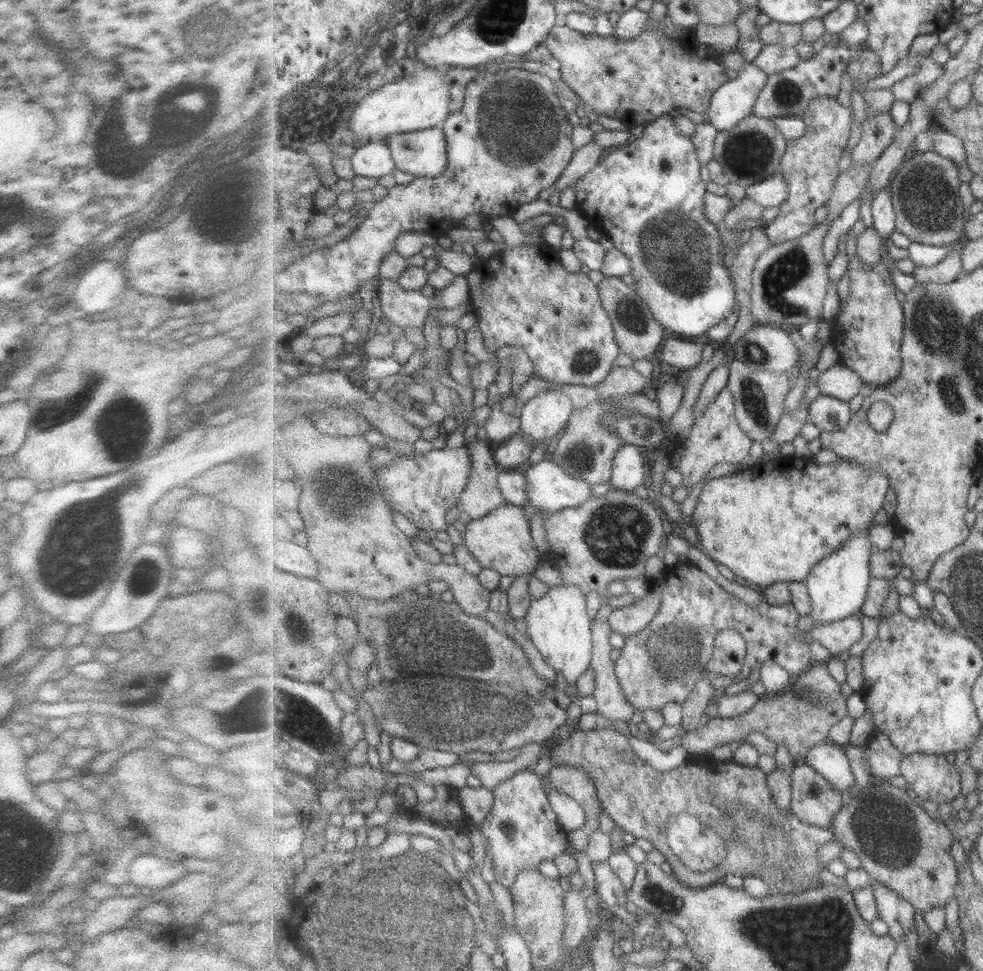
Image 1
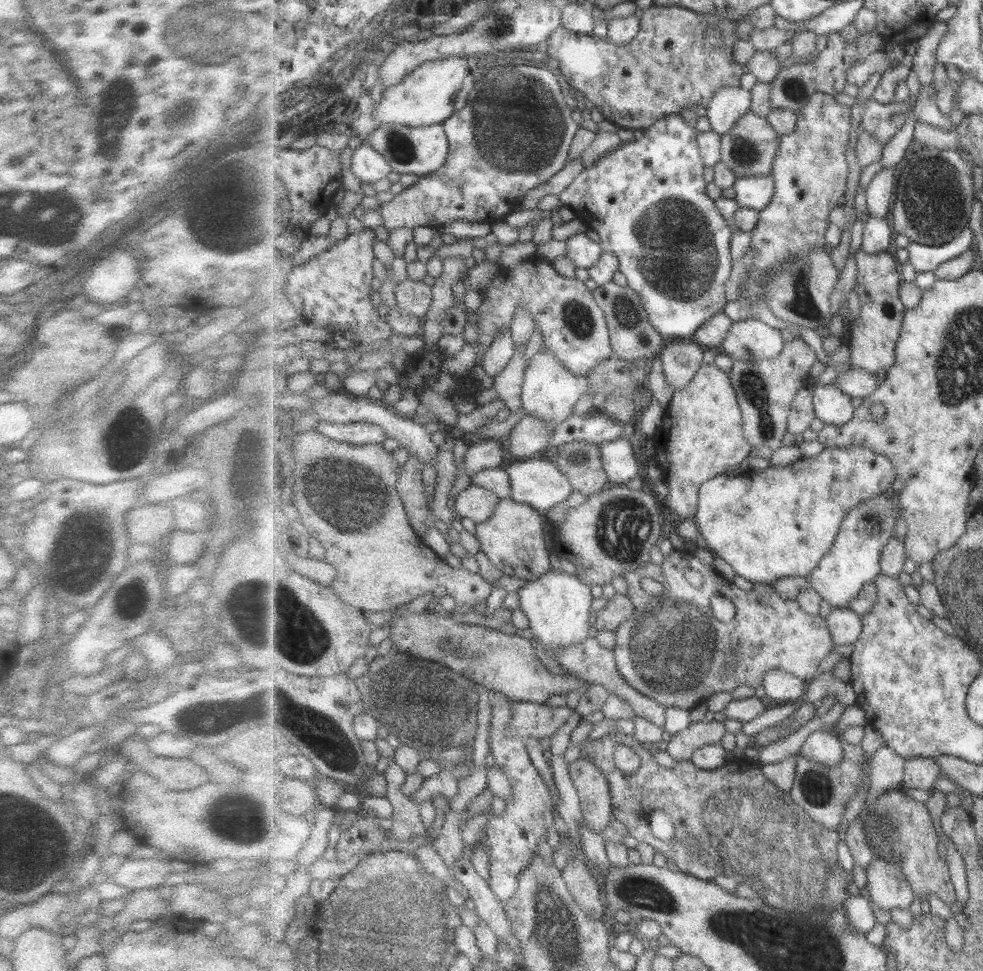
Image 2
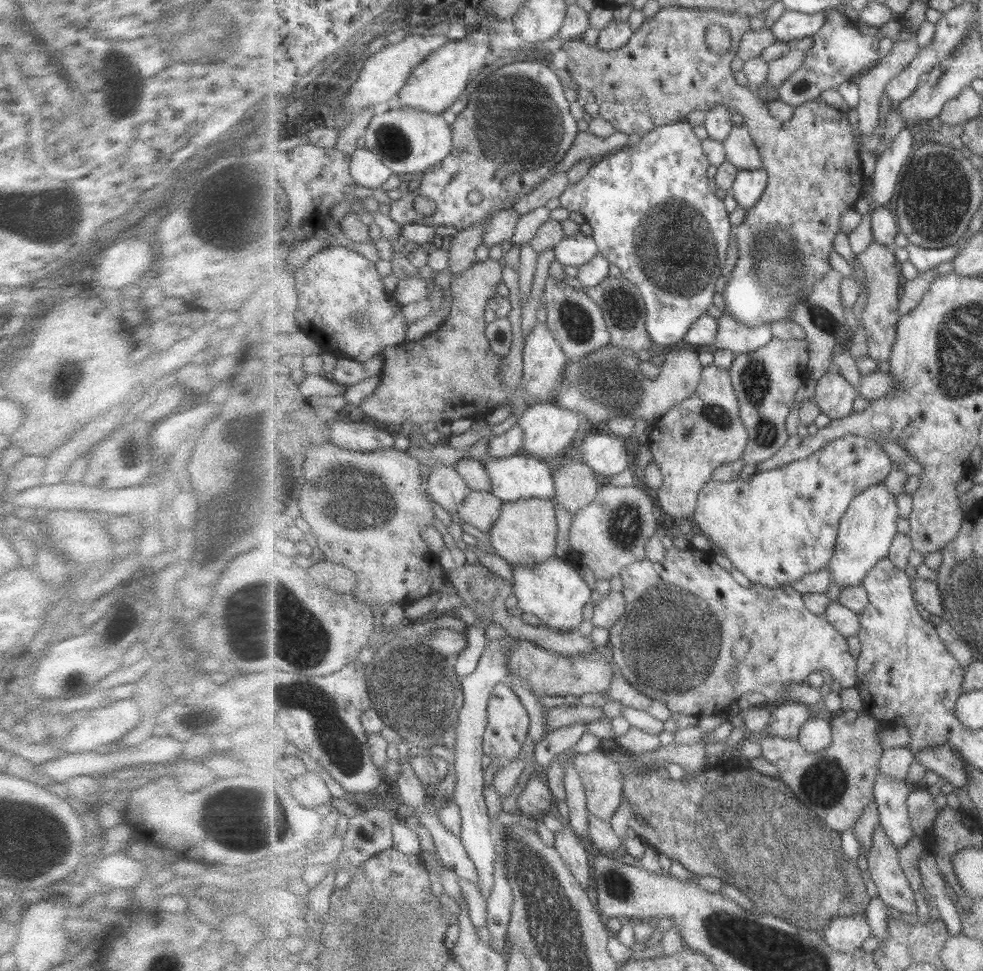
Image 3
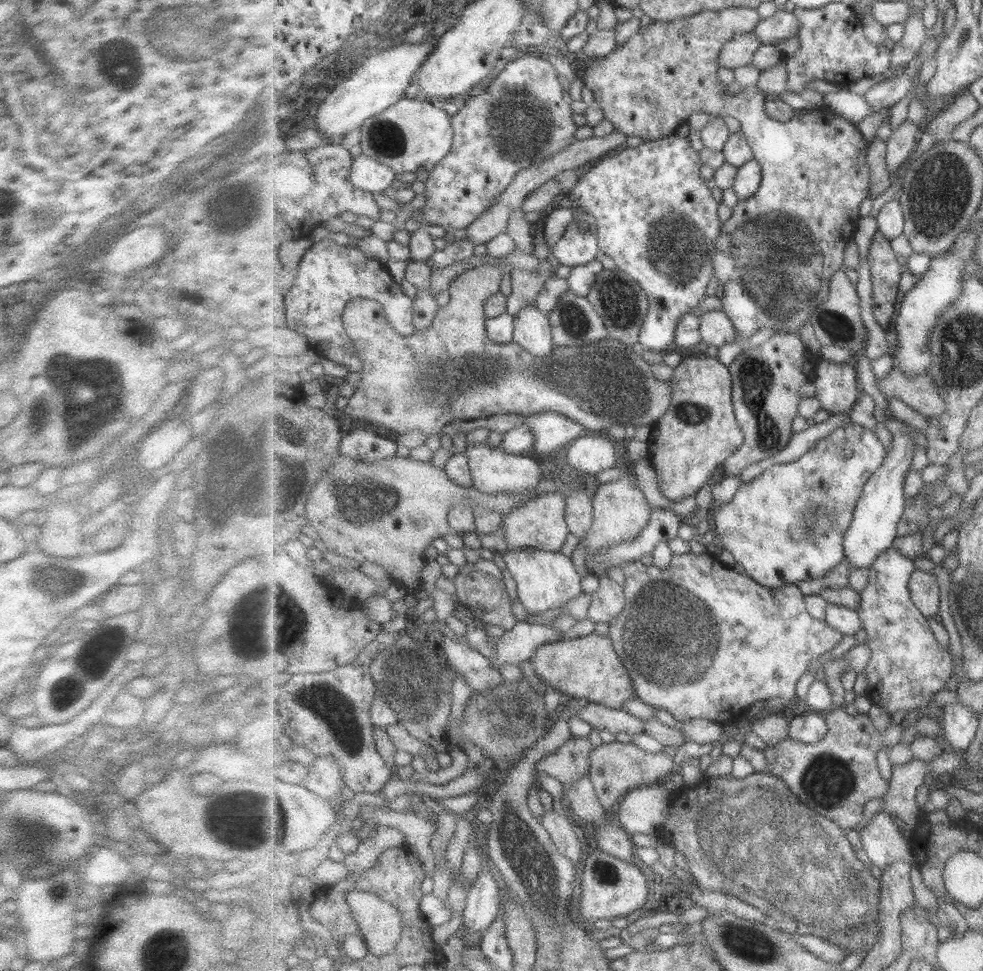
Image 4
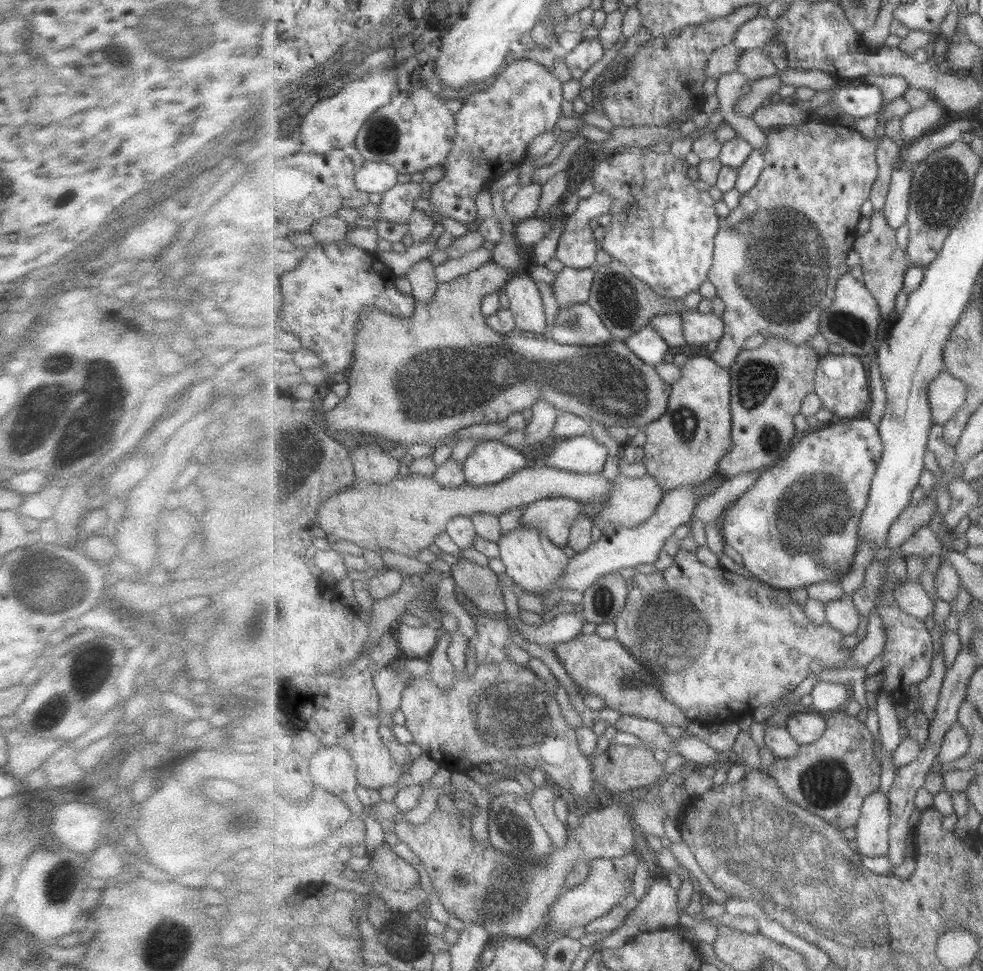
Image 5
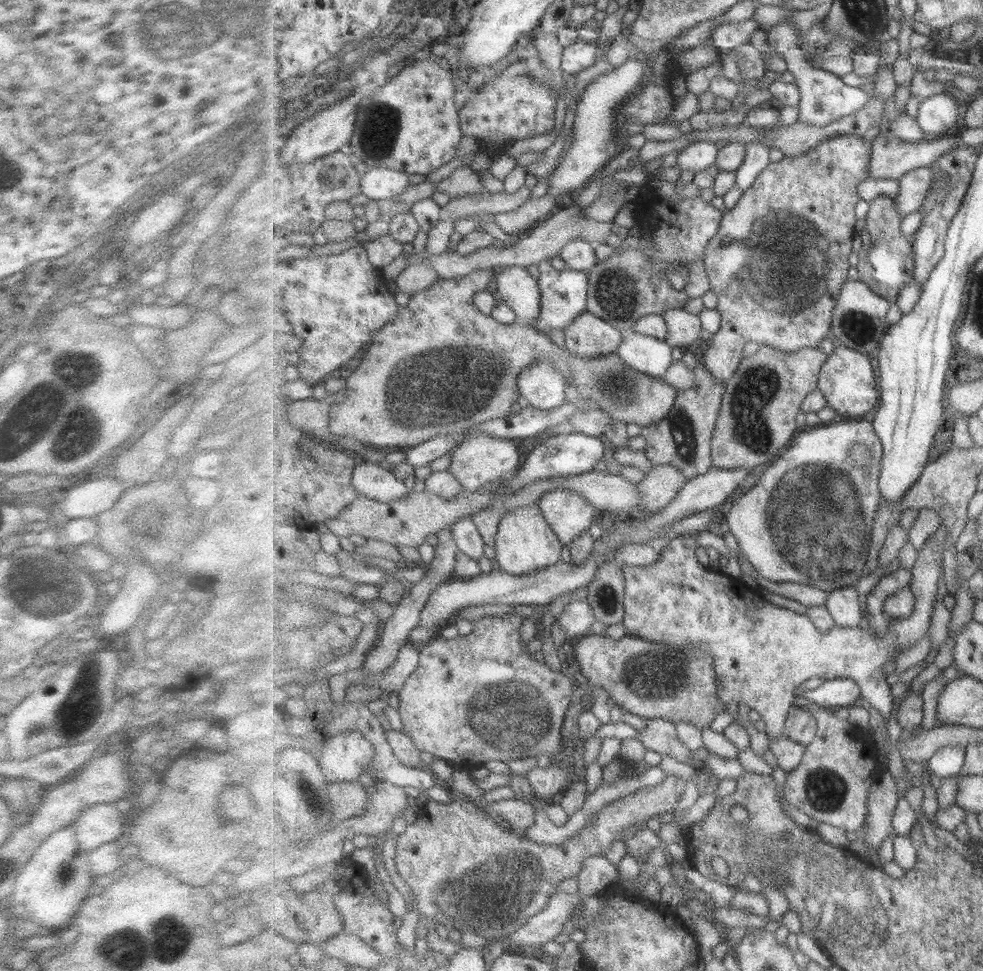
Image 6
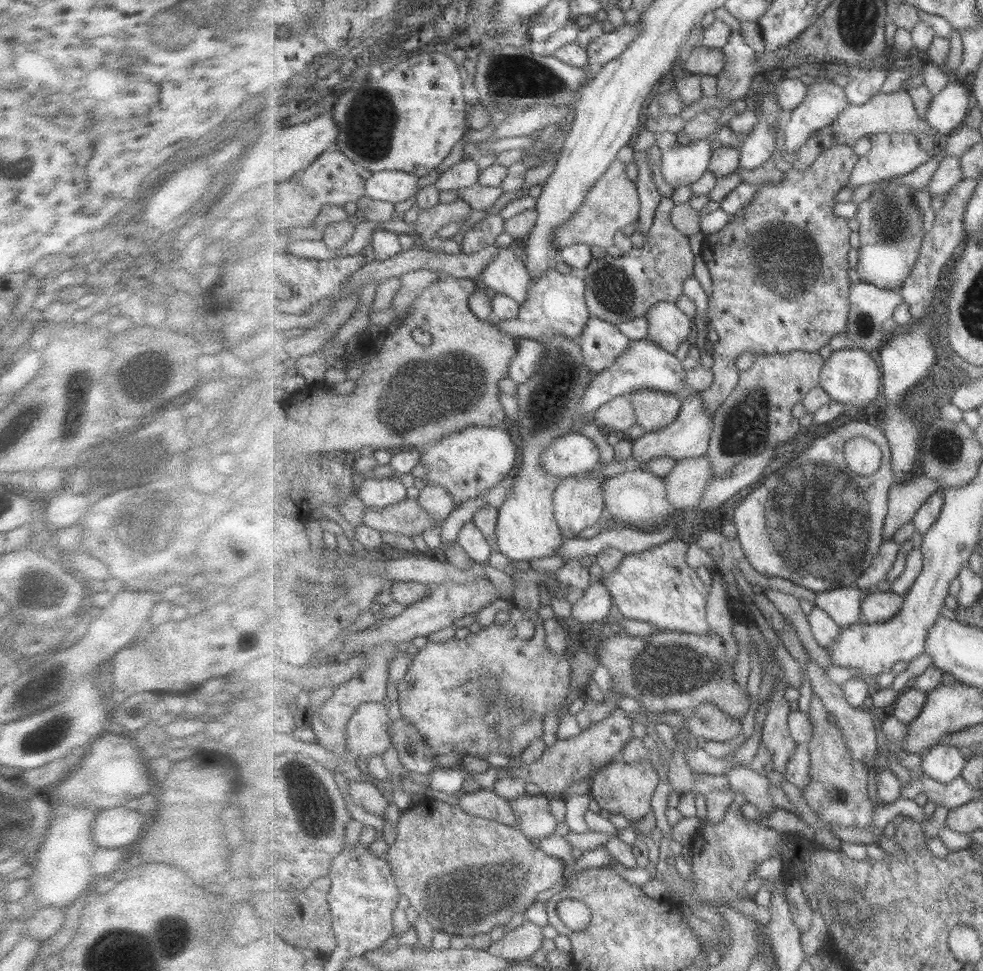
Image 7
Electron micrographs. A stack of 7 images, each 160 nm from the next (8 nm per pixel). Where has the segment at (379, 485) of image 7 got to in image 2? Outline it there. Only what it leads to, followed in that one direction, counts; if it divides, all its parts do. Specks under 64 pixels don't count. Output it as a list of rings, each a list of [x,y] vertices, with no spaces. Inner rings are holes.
[[[318,422],[313,426],[321,434],[325,434],[337,442],[348,442],[352,445],[381,444],[388,436],[376,424],[367,422],[352,422],[347,424],[333,424],[332,422]]]

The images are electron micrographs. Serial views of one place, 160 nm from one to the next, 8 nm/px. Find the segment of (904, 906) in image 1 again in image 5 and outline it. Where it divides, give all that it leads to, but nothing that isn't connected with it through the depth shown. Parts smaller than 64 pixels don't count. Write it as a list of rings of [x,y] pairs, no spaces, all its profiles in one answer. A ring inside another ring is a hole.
[[[874,792],[865,800],[861,819],[855,826],[859,855],[887,857],[890,852],[892,812],[889,796]]]

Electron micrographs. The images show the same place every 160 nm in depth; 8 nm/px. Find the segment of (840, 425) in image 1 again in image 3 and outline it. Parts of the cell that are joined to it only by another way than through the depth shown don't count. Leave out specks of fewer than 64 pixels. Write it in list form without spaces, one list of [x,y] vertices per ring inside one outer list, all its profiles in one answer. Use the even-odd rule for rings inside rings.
[[[832,369],[817,382],[817,392],[813,401],[819,406],[822,414],[833,420],[854,414],[853,402],[860,396],[860,392],[855,390],[839,372]]]

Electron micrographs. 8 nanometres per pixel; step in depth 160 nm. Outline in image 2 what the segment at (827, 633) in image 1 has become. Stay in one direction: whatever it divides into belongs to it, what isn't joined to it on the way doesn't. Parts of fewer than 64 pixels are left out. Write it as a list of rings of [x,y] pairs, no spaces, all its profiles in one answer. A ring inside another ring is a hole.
[[[832,609],[826,618],[835,645],[847,646],[859,640],[863,618],[852,609]]]

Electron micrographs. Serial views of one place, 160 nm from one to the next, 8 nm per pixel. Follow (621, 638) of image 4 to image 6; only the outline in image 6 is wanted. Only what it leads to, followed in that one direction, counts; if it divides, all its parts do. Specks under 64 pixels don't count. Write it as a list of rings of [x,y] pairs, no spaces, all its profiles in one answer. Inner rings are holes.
[[[943,524],[942,527],[936,532],[936,534],[934,534],[928,540],[928,543],[925,544],[921,550],[919,550],[919,556],[916,565],[912,570],[912,581],[910,582],[909,586],[913,589],[913,592],[916,596],[915,611],[913,611],[913,615],[909,618],[899,620],[894,619],[892,625],[890,624],[890,630],[888,630],[888,633],[885,636],[874,634],[874,632],[872,632],[872,630],[869,628],[861,629],[858,626],[845,628],[835,625],[827,632],[820,631],[816,627],[816,623],[809,619],[806,614],[797,614],[797,612],[793,612],[793,610],[787,610],[787,608],[775,606],[775,604],[771,604],[771,602],[767,601],[757,588],[747,586],[745,583],[741,582],[739,578],[728,577],[720,571],[706,568],[704,567],[704,563],[700,564],[700,560],[697,560],[697,545],[694,535],[681,535],[680,537],[670,540],[669,544],[660,552],[661,555],[659,557],[659,561],[655,561],[650,565],[624,565],[624,577],[626,580],[626,597],[624,600],[624,608],[626,614],[622,622],[626,626],[626,631],[628,634],[633,637],[648,639],[649,642],[664,644],[665,646],[674,648],[675,650],[690,650],[690,648],[694,648],[694,646],[696,646],[703,652],[706,652],[712,658],[713,666],[716,667],[716,677],[718,680],[720,701],[723,702],[725,706],[727,706],[727,704],[733,704],[733,702],[737,702],[737,704],[747,704],[751,710],[755,710],[760,715],[761,720],[765,722],[765,733],[767,734],[769,740],[785,736],[784,728],[786,725],[786,720],[788,719],[789,711],[794,707],[793,692],[795,692],[795,688],[797,688],[797,686],[801,686],[805,680],[809,680],[809,678],[817,678],[817,676],[821,676],[821,678],[824,678],[825,680],[855,680],[855,682],[857,682],[857,684],[860,686],[860,693],[862,694],[862,697],[870,703],[870,706],[879,710],[884,718],[889,718],[889,716],[893,714],[893,709],[897,708],[897,704],[896,698],[893,696],[893,694],[891,694],[891,687],[885,682],[887,671],[883,671],[882,668],[885,666],[885,664],[887,664],[887,662],[894,662],[895,657],[899,652],[908,649],[910,646],[913,646],[913,644],[917,643],[918,640],[921,640],[921,638],[925,636],[925,632],[927,632],[929,624],[931,624],[931,612],[933,612],[935,604],[937,604],[937,590],[939,590],[939,584],[937,584],[937,582],[939,582],[939,576],[941,576],[942,552],[944,551],[944,542],[946,541],[947,537],[948,528],[946,528],[946,526]],[[938,564],[939,567],[937,566]],[[892,632],[896,632],[897,641],[895,641],[895,637],[893,637]],[[895,643],[897,643],[899,646],[898,652],[896,653],[893,651],[893,648],[895,648]]]

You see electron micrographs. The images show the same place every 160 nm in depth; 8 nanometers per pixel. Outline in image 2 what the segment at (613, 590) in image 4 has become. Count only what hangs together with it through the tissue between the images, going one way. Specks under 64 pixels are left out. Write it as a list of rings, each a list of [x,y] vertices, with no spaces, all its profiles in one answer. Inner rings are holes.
[[[616,593],[611,600],[607,602],[605,608],[594,613],[593,625],[597,630],[616,630],[627,620],[635,617],[635,604],[632,596],[627,593]]]

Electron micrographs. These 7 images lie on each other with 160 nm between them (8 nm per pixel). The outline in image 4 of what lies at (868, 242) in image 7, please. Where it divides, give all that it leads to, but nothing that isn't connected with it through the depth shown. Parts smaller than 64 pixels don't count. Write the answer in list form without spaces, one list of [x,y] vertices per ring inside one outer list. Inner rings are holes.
[[[877,230],[867,255],[872,281],[873,315],[886,332],[891,326],[893,314],[898,312],[899,280],[906,266],[901,266],[891,249],[891,239]]]

